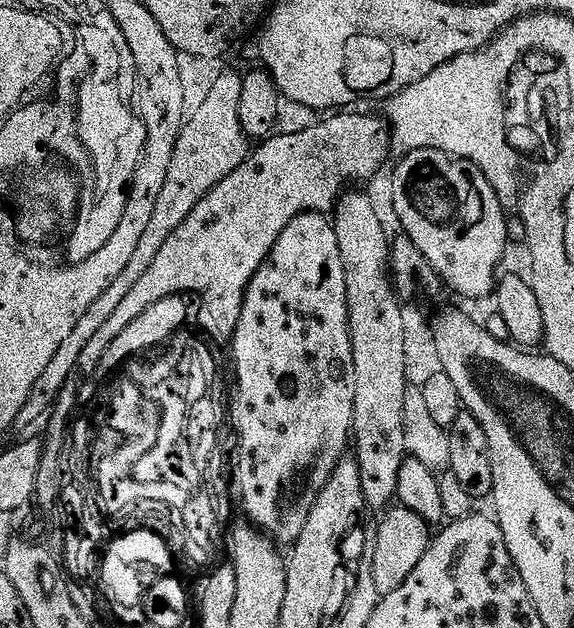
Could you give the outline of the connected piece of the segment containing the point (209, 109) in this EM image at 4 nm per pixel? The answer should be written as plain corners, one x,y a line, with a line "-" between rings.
220,74
212,82
212,87
204,94
204,99
196,106
196,111
189,117
180,131
178,144
174,146
174,160
170,160
170,168
166,172
166,184
162,184
162,192
158,192
158,204
154,204
154,216
150,216
150,224
146,227
146,232
142,232
142,240
138,240
138,248
134,251
134,256
130,256
130,264
122,271
122,276
90,304
86,316
74,324
74,332
62,340
58,347
58,352
50,359
50,364
46,364
46,372
38,376
38,384
30,392
26,404
22,408
18,419
19,425
32,426
40,417
47,415
55,407
60,398
62,388
66,380
76,370
78,360
82,356
82,351
86,349
86,344
94,340
95,334
100,331
102,324
114,316
118,309
118,304
122,304
122,299
129,294
130,288
142,280
146,273
146,268
154,264
154,256
158,256
162,244
170,240
172,233
194,212
196,205
206,197
214,187
219,184
234,168
238,168
250,153
250,139
244,133
244,125
240,119
240,105
242,104
242,77
237,74

